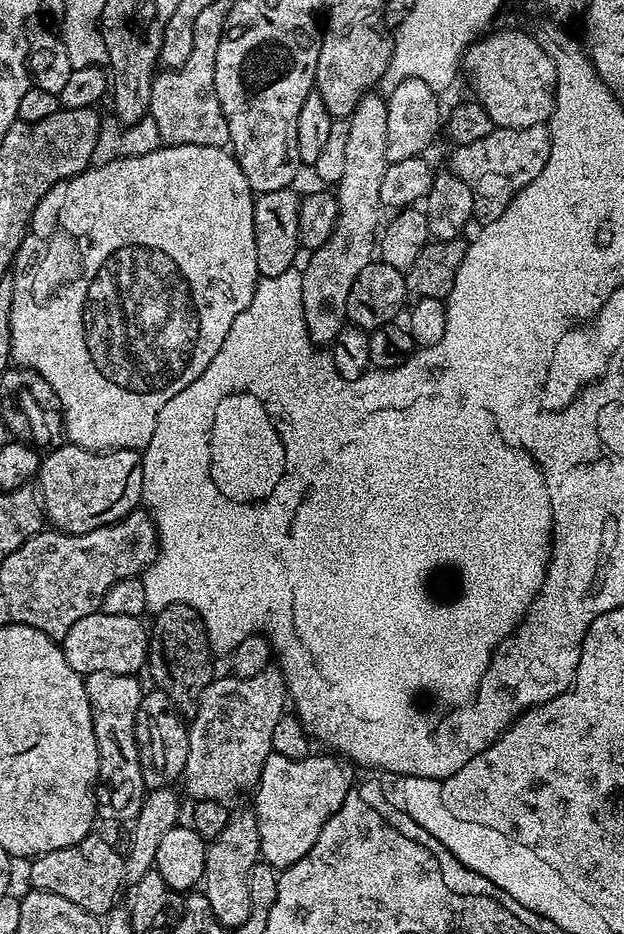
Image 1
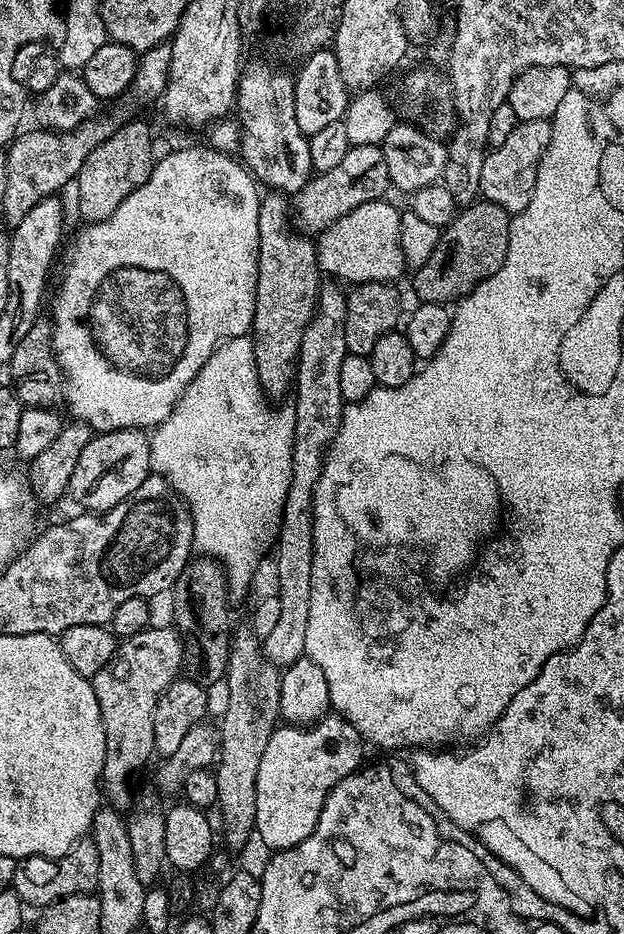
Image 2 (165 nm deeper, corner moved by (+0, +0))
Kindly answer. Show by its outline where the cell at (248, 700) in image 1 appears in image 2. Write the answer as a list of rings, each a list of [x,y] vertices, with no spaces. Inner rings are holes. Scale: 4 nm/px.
[[[328,286],[321,287],[320,296],[316,299],[316,312],[312,316],[312,321],[306,326],[306,330],[302,334],[302,346],[300,347],[300,357],[296,360],[296,374],[294,377],[294,396],[296,392],[296,401],[294,407],[296,409],[296,434],[292,438],[292,477],[290,478],[290,486],[288,487],[288,494],[286,502],[284,503],[284,517],[280,523],[280,535],[276,538],[274,545],[274,556],[276,552],[276,584],[278,595],[282,602],[282,611],[278,617],[278,626],[274,626],[271,634],[266,634],[262,638],[262,647],[264,649],[264,656],[267,657],[271,664],[277,666],[287,666],[293,664],[294,661],[301,659],[305,655],[304,647],[306,646],[306,630],[310,626],[310,578],[312,577],[312,559],[314,558],[314,526],[312,525],[312,499],[316,493],[318,486],[318,478],[324,469],[324,458],[328,454],[328,447],[332,444],[332,439],[338,434],[340,423],[344,421],[344,409],[346,401],[342,394],[342,358],[350,355],[348,347],[346,346],[346,306],[348,305],[347,295],[342,291],[339,292],[336,288],[328,288]]]

